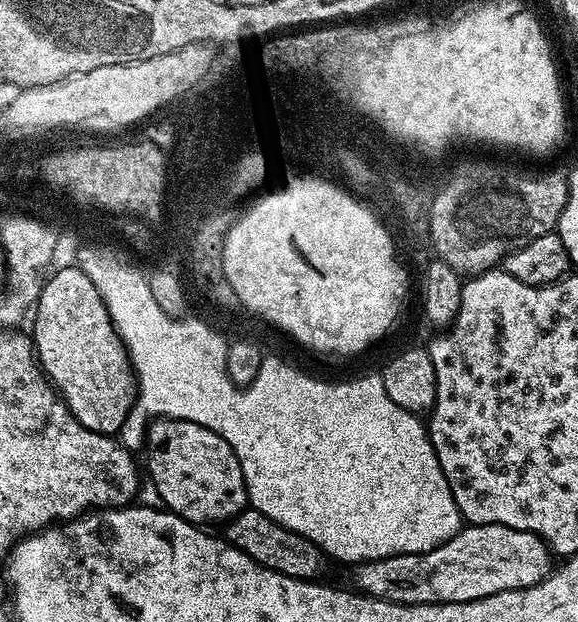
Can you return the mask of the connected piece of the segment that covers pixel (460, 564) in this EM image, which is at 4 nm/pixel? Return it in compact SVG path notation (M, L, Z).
M466 524L456 536L435 550L357 563L351 569L354 571L350 578L357 593L396 604L467 602L496 592L540 584L552 573L550 558L552 551L546 541L532 532L508 528L504 524Z

